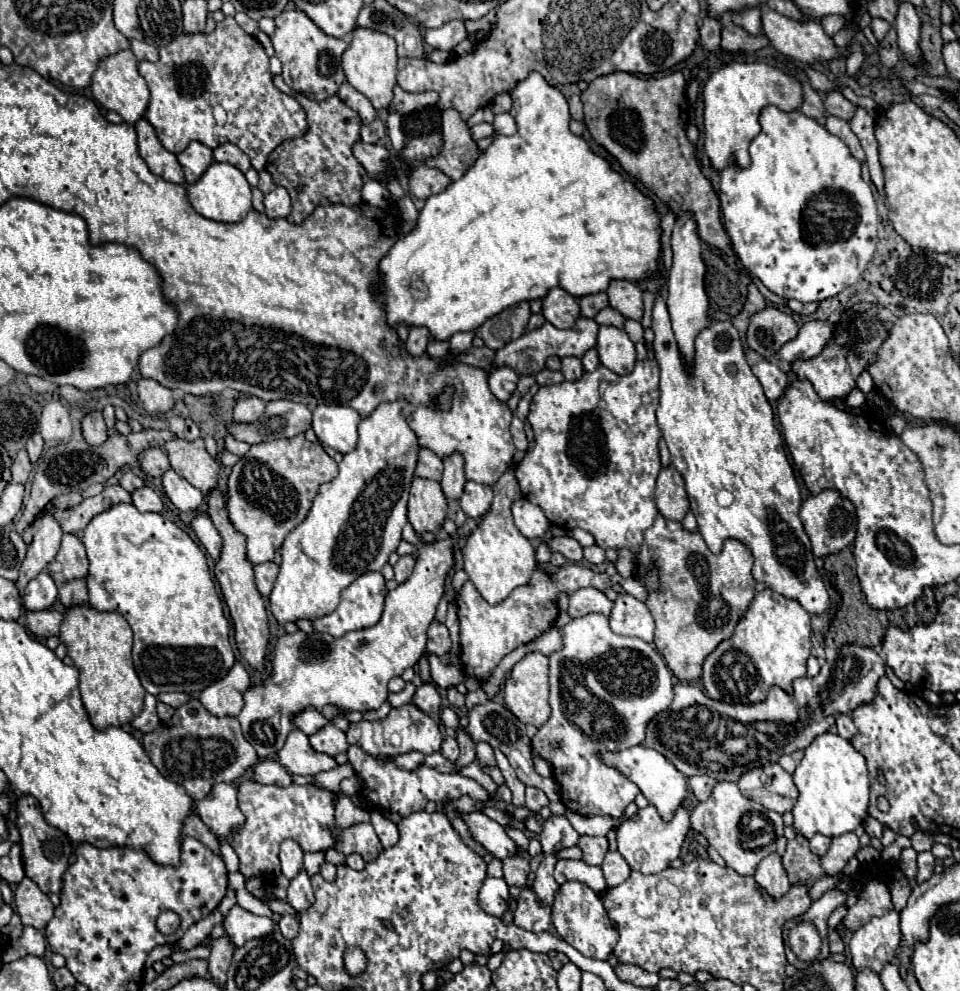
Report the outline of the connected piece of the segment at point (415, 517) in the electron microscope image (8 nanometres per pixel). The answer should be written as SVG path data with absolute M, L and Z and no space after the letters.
M414 477L408 499L408 521L416 533L440 531L446 519L446 497L438 481Z

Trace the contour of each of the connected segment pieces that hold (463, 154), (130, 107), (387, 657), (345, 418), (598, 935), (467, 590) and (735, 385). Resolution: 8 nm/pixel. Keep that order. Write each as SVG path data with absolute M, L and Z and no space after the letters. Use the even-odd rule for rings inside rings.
M444 111L444 129L442 129L442 149L438 155L424 159L428 167L442 169L448 177L458 179L480 155L476 143L470 137L470 129L460 119L458 111Z
M124 49L124 51L118 51L116 55L108 55L108 57L100 59L98 69L92 75L92 85L90 87L92 87L94 99L104 109L116 111L118 115L122 115L126 123L136 123L148 107L150 91L148 91L146 81L138 73L138 61L136 61L136 57L130 49Z
M446 535L440 541L434 541L430 545L422 545L416 555L416 567L414 573L398 585L394 591L388 591L382 619L368 629L350 631L338 639L334 639L328 633L302 633L296 631L292 635L282 635L272 651L272 671L270 675L260 683L250 687L244 693L244 709L238 715L238 721L242 725L242 735L246 741L256 749L260 759L274 757L290 731L296 729L294 717L302 713L306 707L314 707L318 711L324 709L324 705L340 707L340 711L376 711L388 697L388 681L396 675L402 675L404 669L414 667L420 657L426 653L426 631L430 623L434 621L434 613L438 607L438 601L444 595L446 583L448 583L448 571L454 567L454 547L456 539L454 535Z
M318 405L312 411L312 429L320 443L332 447L338 453L348 453L356 447L360 415L344 405Z
M568 881L568 883L560 885L560 891L552 905L552 923L558 931L558 935L566 943L570 943L574 949L578 949L584 957L604 961L604 959L608 959L608 955L612 953L612 947L618 941L616 929L606 919L606 911L602 907L600 895L578 881Z
M566 565L552 573L536 569L530 583L514 589L502 603L488 605L484 597L476 591L476 587L468 581L462 587L462 593L458 597L458 617L460 617L460 645L462 645L462 665L468 675L474 675L478 679L484 679L500 661L504 655L514 651L520 645L526 645L534 641L538 635L548 631L556 617L556 599L560 591L566 591L568 595L582 587L596 587L600 591L608 589L608 573L594 573L580 565Z
M656 295L652 309L652 331L652 349L660 365L660 403L656 411L658 427L670 449L672 465L686 481L686 491L698 519L698 531L702 533L708 549L712 553L720 553L722 541L728 537L742 541L754 555L756 581L766 583L770 589L788 599L796 599L808 613L822 613L830 607L828 591L818 577L810 539L804 533L802 521L798 517L802 505L800 487L782 447L782 437L774 425L772 407L762 393L760 381L746 363L738 329L732 325L732 321L710 321L710 325L704 327L696 337L694 365L688 365L684 363L684 357L676 345L666 301ZM720 491L728 491L732 495L728 505L718 501Z

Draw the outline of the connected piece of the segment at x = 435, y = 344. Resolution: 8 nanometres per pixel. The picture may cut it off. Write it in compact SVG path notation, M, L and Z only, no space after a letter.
M432 339L430 343L428 343L428 349L426 349L426 353L430 355L430 357L442 357L442 355L446 355L450 351L450 343L448 341L438 341L438 339Z

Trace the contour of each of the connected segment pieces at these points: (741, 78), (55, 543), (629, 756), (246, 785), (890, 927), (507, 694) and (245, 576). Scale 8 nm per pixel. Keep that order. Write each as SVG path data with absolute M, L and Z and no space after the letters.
M728 63L708 77L702 89L704 97L704 135L706 155L712 165L720 171L728 163L736 161L742 167L750 165L748 143L760 133L758 115L766 105L776 105L784 111L800 107L802 91L800 83L778 67L766 63Z
M40 513L40 517L34 521L34 525L36 525L36 535L34 535L32 543L28 545L28 553L20 567L20 575L14 581L16 589L20 591L20 597L24 593L24 587L28 585L28 581L34 579L40 571L44 571L46 565L54 559L54 555L60 549L60 541L62 541L62 527L54 521L52 515Z
M630 747L630 749L624 749L624 751L616 751L616 753L604 751L604 755L600 755L600 759L604 759L604 763L608 763L608 767L616 767L616 771L626 775L632 783L636 783L638 789L642 791L642 795L658 809L658 813L664 821L672 819L674 811L682 805L684 797L688 795L686 777L668 759L664 759L654 749Z
M242 781L238 787L238 807L246 817L244 827L230 837L230 845L240 857L240 873L244 877L262 875L268 881L274 881L280 875L278 845L282 839L294 839L302 851L326 851L334 847L336 851L350 855L358 853L366 863L374 861L380 851L384 851L374 827L370 823L356 823L338 835L334 835L334 801L336 793L318 789L314 785L262 785L256 781Z
M888 911L888 915L874 917L858 931L852 933L850 953L852 965L856 969L870 967L880 973L880 969L894 961L894 955L900 945L900 915Z
M538 651L526 653L524 659L520 659L514 665L510 677L504 683L504 705L522 723L534 725L534 727L542 727L548 721L548 715L550 715L548 695L550 695L550 687L548 687L548 657L538 653Z
M212 489L206 497L208 515L210 515L212 523L216 525L216 529L220 531L220 537L222 537L222 553L220 553L220 559L216 561L216 565L214 565L214 575L220 583L222 595L224 595L226 605L230 609L230 615L232 615L232 621L234 621L234 631L236 631L236 645L238 645L242 657L254 669L262 669L262 661L266 657L268 637L270 637L268 617L266 617L262 595L258 593L256 583L254 583L252 563L248 563L248 557L246 557L246 539L244 539L244 535L240 535L240 531L236 531L236 527L232 527L232 523L228 523L226 501L228 501L228 497L220 489Z

